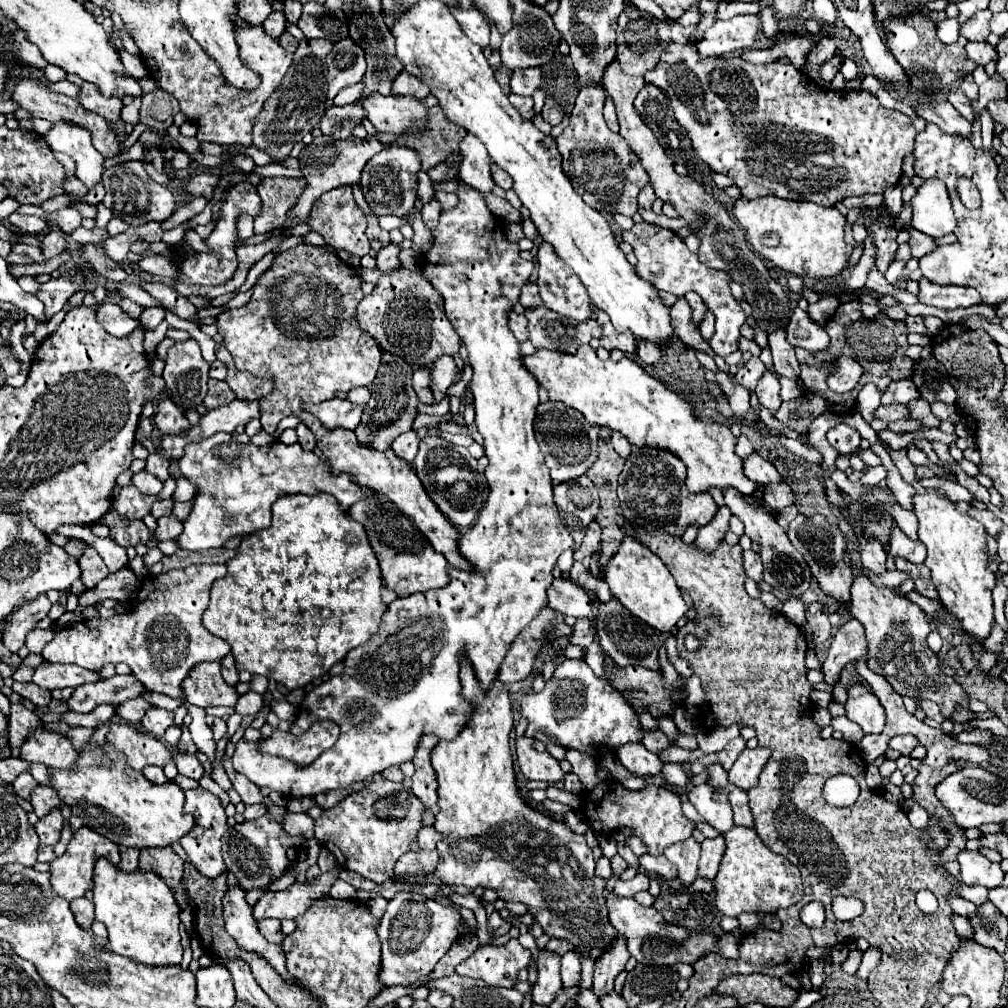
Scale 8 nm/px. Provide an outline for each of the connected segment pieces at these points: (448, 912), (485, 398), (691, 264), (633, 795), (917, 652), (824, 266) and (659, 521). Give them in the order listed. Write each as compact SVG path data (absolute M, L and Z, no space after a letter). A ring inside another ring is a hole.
M401 893L389 901L377 935L383 943L381 981L389 985L409 985L433 971L435 963L449 951L457 939L457 923L461 915L457 907L443 907L419 893Z
M461 185L457 197L459 205L455 209L443 211L439 225L431 229L433 245L423 257L423 277L443 295L447 319L451 321L453 329L469 351L469 361L473 367L471 391L475 397L477 413L475 423L485 439L483 447L489 459L489 465L485 469L485 477L489 483L487 503L481 509L477 523L471 529L463 531L459 539L459 553L473 565L475 577L459 577L457 569L449 569L449 585L395 599L385 611L379 631L365 645L355 647L347 653L347 657L343 659L345 673L331 677L329 681L313 687L305 695L301 703L305 705L305 709L301 709L291 731L297 731L297 725L301 727L301 717L323 717L333 719L341 725L341 735L335 747L323 751L311 765L299 767L297 763L283 757L265 755L259 749L259 741L249 743L245 739L239 739L235 743L235 771L243 773L257 787L269 787L287 797L315 797L319 793L347 787L357 781L367 781L369 777L381 773L391 765L411 761L423 735L437 735L439 739L447 741L455 739L473 711L469 701L465 701L465 697L461 695L461 659L469 659L481 683L481 689L489 691L513 641L547 605L545 591L553 581L551 571L557 563L557 557L565 549L573 547L573 539L567 527L559 521L557 507L553 503L553 483L549 477L549 467L545 467L539 443L535 441L533 419L539 405L539 383L523 367L519 341L507 325L509 311L513 309L513 303L519 301L521 287L527 283L533 271L533 263L519 257L517 243L509 243L505 237L505 221L495 217L487 209L485 199L479 191Z
M635 223L631 231L623 231L621 233L623 241L627 241L637 257L637 275L649 283L653 283L659 291L667 291L673 293L677 297L683 297L687 291L695 291L703 303L707 305L709 311L713 311L715 315L715 335L709 339L711 349L719 355L719 357L727 357L733 351L737 351L737 343L739 343L739 327L745 323L745 313L741 309L741 305L735 301L735 297L731 295L731 275L729 271L719 271L719 269L711 269L707 265L703 265L695 253L691 253L687 249L687 245L683 243L683 239L679 239L673 231L651 225L651 223Z
M607 779L607 781L599 783L597 789L587 795L587 805L583 807L583 817L589 821L591 829L597 835L609 837L619 827L633 827L635 835L647 843L651 855L661 855L665 847L691 837L691 833L695 829L695 823L689 821L681 811L679 795L665 787L657 787L653 783L645 785L639 791L629 791L619 781Z
M861 573L855 577L851 587L849 611L865 625L869 641L869 669L885 675L885 679L891 683L891 687L895 687L899 695L907 695L911 699L931 699L941 707L947 719L951 719L951 713L957 705L969 707L969 697L963 687L951 677L941 675L937 655L927 647L927 635L931 633L929 619L913 601L907 599L905 593L895 587L877 587L869 581L867 575Z
M773 195L761 199L737 199L733 215L747 233L751 249L769 265L807 279L829 279L839 275L853 253L843 241L845 217L835 207L821 207L809 201L787 201Z
M633 451L625 461L619 479L619 503L627 525L655 527L659 525L667 533L681 537L687 527L707 525L717 513L719 505L711 495L691 495L685 487L685 465L667 451Z

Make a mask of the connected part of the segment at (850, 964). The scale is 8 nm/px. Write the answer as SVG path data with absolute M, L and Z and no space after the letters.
M851 949L849 955L847 955L847 959L845 959L845 963L841 965L841 969L843 969L847 975L855 975L859 963L861 963L861 953L859 953L857 949Z

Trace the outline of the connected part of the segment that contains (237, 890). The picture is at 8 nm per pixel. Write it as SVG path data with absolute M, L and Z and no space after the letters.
M229 887L225 899L225 929L237 941L237 945L245 951L257 953L263 957L289 985L303 987L285 967L285 953L281 945L267 943L267 939L257 931L257 921L253 919L253 911L245 901L245 891L241 887Z

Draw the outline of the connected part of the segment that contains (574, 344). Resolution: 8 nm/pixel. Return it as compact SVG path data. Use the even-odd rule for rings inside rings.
M545 305L525 311L529 321L529 341L535 349L549 349L557 353L575 353L581 345L589 345L591 339L601 337L601 327L597 321L589 323L569 323L553 315Z

